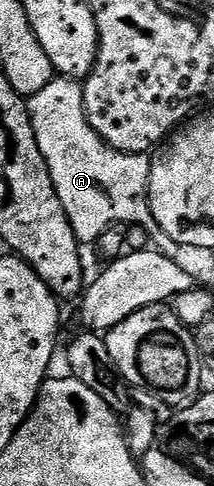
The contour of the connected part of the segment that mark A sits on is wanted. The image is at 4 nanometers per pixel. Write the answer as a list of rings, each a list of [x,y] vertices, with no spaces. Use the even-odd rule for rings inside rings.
[[[57,76],[51,84],[47,84],[47,88],[43,88],[43,92],[35,92],[35,96],[27,102],[39,152],[43,152],[43,160],[51,172],[59,204],[63,204],[63,212],[67,212],[67,220],[78,242],[82,244],[97,242],[116,222],[125,222],[124,224],[146,227],[152,245],[161,253],[172,255],[178,249],[178,244],[175,240],[171,240],[171,236],[167,236],[167,232],[163,232],[163,228],[159,228],[149,207],[150,159],[143,154],[125,154],[114,146],[108,146],[87,120],[83,104],[84,95],[80,81]]]

